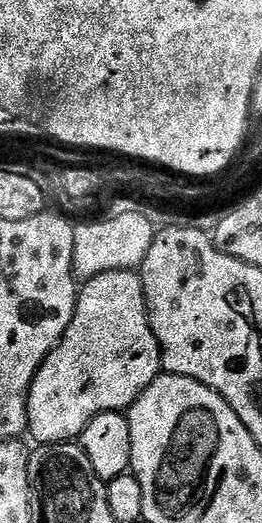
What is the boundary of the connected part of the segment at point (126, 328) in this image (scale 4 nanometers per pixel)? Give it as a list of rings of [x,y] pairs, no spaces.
[[[120,269],[119,271],[107,271],[103,275],[95,275],[92,279],[86,280],[80,286],[77,294],[77,310],[67,327],[67,331],[63,335],[63,339],[53,348],[51,355],[47,355],[47,359],[41,364],[39,371],[35,375],[35,379],[31,383],[31,387],[29,388],[28,436],[33,436],[35,439],[34,442],[42,445],[60,445],[62,443],[72,442],[74,439],[80,438],[81,432],[87,427],[87,423],[91,423],[91,419],[95,419],[97,415],[128,411],[135,403],[135,399],[139,399],[139,395],[143,395],[143,391],[147,391],[147,387],[151,387],[153,380],[161,376],[162,372],[161,348],[155,339],[155,331],[149,322],[149,312],[147,311],[140,272],[132,269]]]

